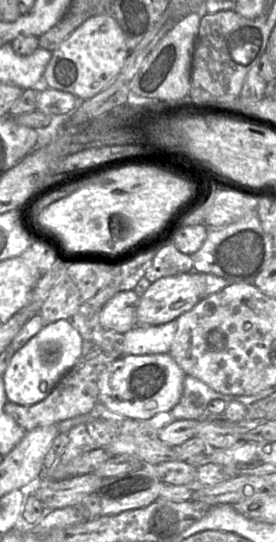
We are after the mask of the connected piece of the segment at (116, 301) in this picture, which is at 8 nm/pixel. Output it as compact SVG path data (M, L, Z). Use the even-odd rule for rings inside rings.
M122 291L111 298L100 312L101 325L125 334L136 325L136 310L140 296L134 291Z

